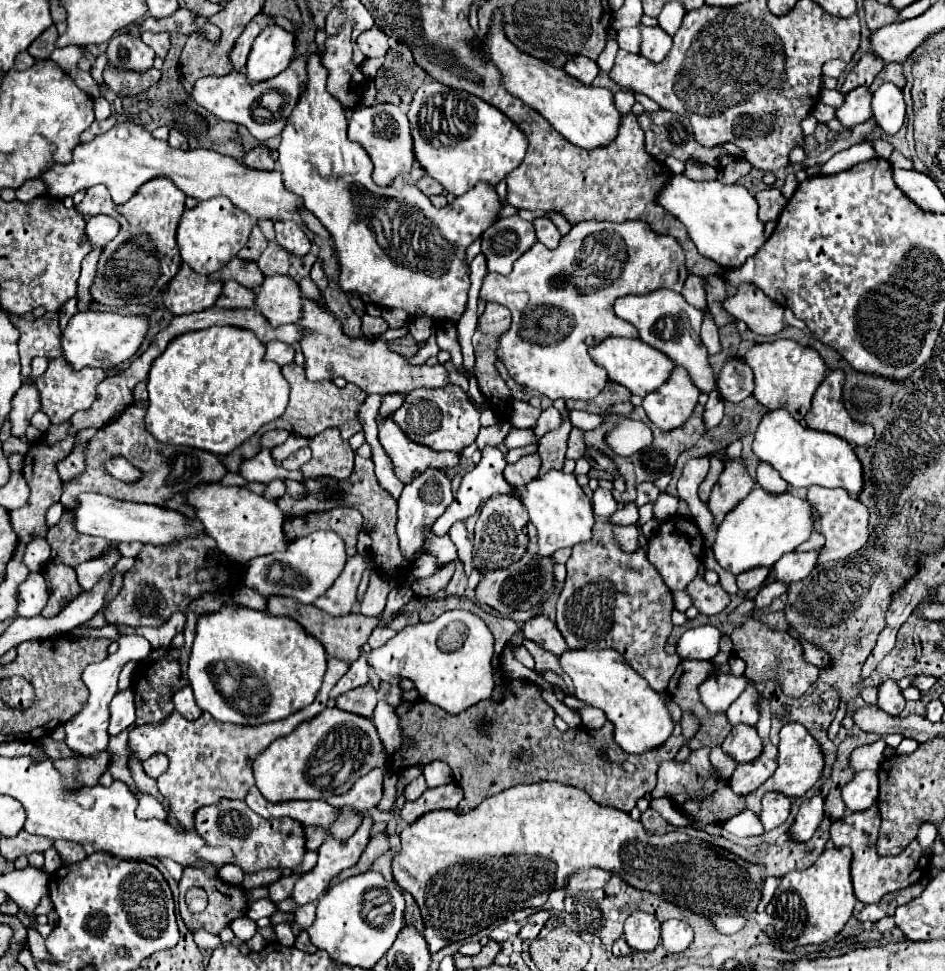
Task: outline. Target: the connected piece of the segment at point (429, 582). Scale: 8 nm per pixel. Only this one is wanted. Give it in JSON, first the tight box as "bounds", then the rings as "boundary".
{"bounds":[411,564,455,598],"boundary":[[[447,564],[445,568],[441,568],[441,572],[435,572],[435,574],[429,576],[429,578],[417,580],[417,582],[411,586],[411,588],[413,588],[413,594],[415,594],[415,596],[421,596],[421,598],[427,598],[427,596],[437,594],[439,590],[443,590],[443,588],[449,584],[453,572],[455,572],[455,564]]]}

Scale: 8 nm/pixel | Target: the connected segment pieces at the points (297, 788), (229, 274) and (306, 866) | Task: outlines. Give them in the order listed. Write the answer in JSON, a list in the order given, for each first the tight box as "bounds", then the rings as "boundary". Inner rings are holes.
[{"bounds":[253,708,389,804],"boundary":[[[325,708],[309,722],[301,722],[289,736],[277,738],[267,750],[263,750],[253,762],[253,776],[255,786],[265,796],[265,800],[277,804],[287,800],[321,800],[333,794],[347,794],[355,780],[365,776],[375,766],[389,770],[389,754],[381,752],[381,738],[375,724],[363,716],[341,712],[339,708]]]},{"bounds":[211,258,265,290],"boundary":[[[233,258],[225,268],[221,268],[219,272],[215,272],[211,280],[219,280],[219,282],[235,280],[235,282],[239,282],[241,286],[255,290],[255,288],[261,286],[261,280],[263,280],[263,278],[265,278],[265,276],[263,276],[261,270],[257,268],[257,262],[243,262],[243,260]]]},{"bounds":[293,852,317,874],"boundary":[[[307,852],[307,854],[303,856],[301,866],[293,868],[293,874],[305,874],[305,872],[309,872],[309,870],[315,866],[315,862],[317,862],[317,852]]]}]

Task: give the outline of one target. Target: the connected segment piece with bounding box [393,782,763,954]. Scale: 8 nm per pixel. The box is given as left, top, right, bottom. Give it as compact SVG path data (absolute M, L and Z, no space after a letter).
M559 782L513 786L507 792L485 798L477 810L467 814L459 814L457 810L429 812L403 830L401 852L393 856L393 878L401 890L415 898L425 924L421 936L427 940L431 954L435 954L447 944L461 942L509 918L517 910L541 908L549 894L563 886L565 878L595 866L621 874L627 884L639 890L661 894L669 902L707 916L723 934L741 930L747 922L747 914L755 912L761 900L761 866L753 866L727 850L691 838L679 830L663 836L647 834L641 822L633 820L629 814L603 808L595 804L585 790Z

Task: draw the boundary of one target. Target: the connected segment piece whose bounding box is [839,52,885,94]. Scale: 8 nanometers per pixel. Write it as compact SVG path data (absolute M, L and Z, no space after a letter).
M863 54L861 60L855 64L855 68L847 74L843 86L839 88L841 94L847 94L851 92L853 88L859 88L859 86L871 86L871 82L875 80L875 76L881 72L885 64L881 64L881 60L873 60L873 56Z

